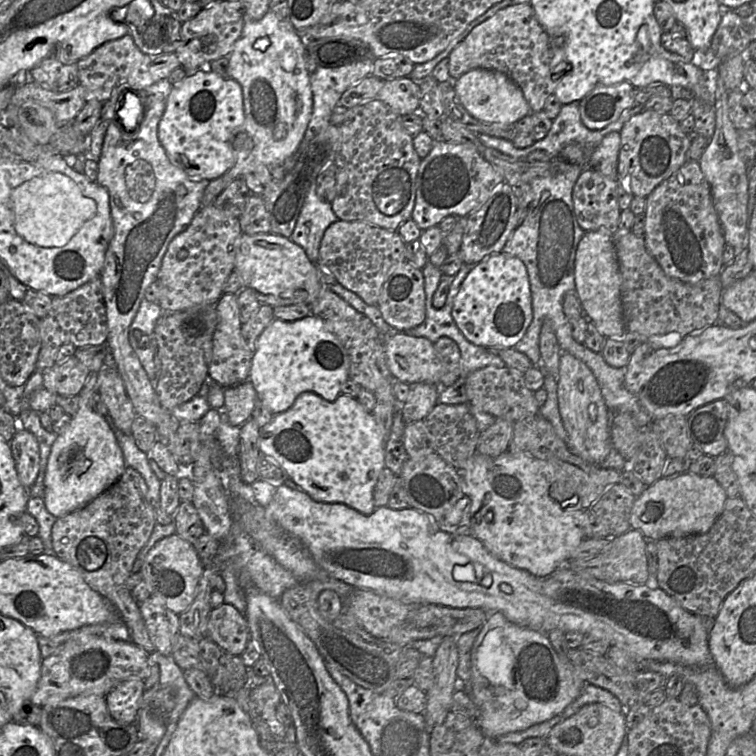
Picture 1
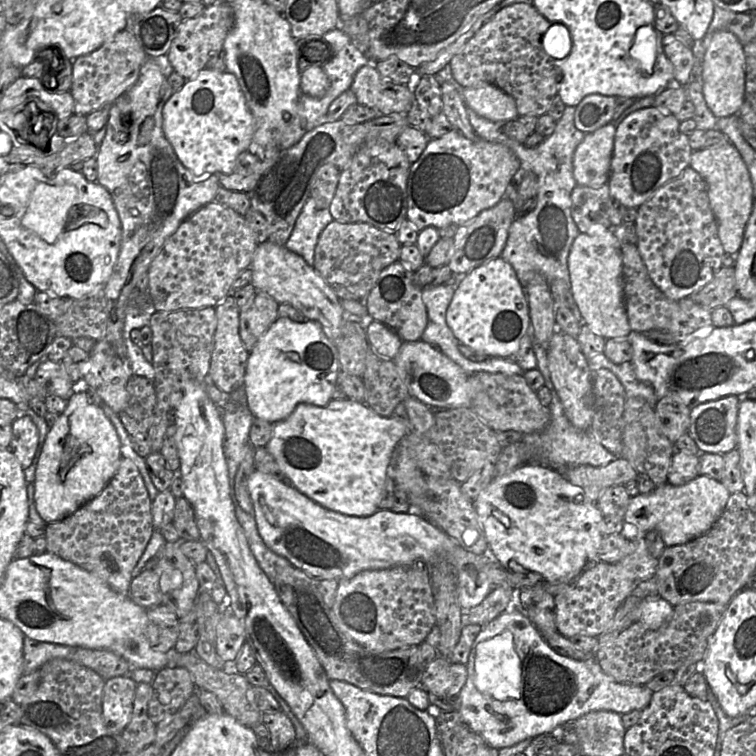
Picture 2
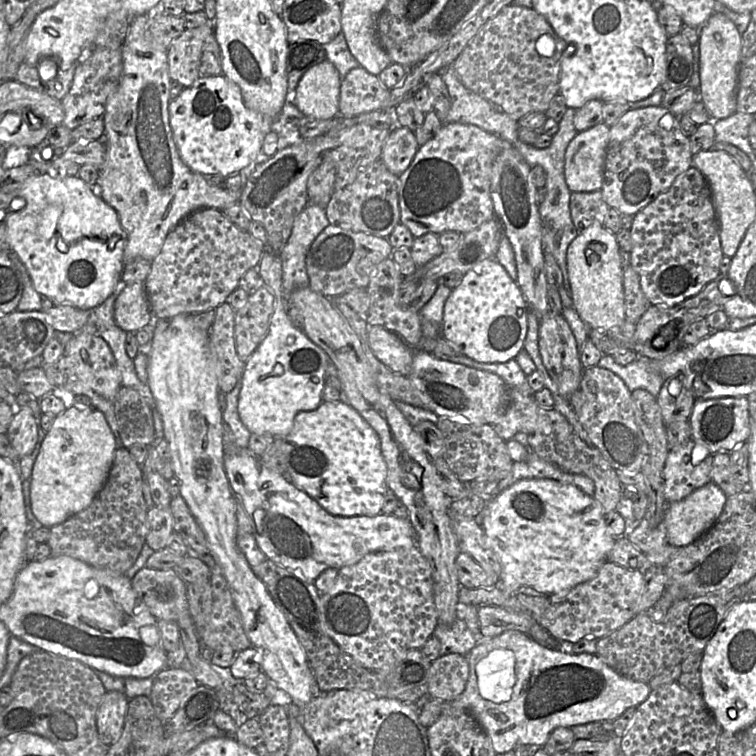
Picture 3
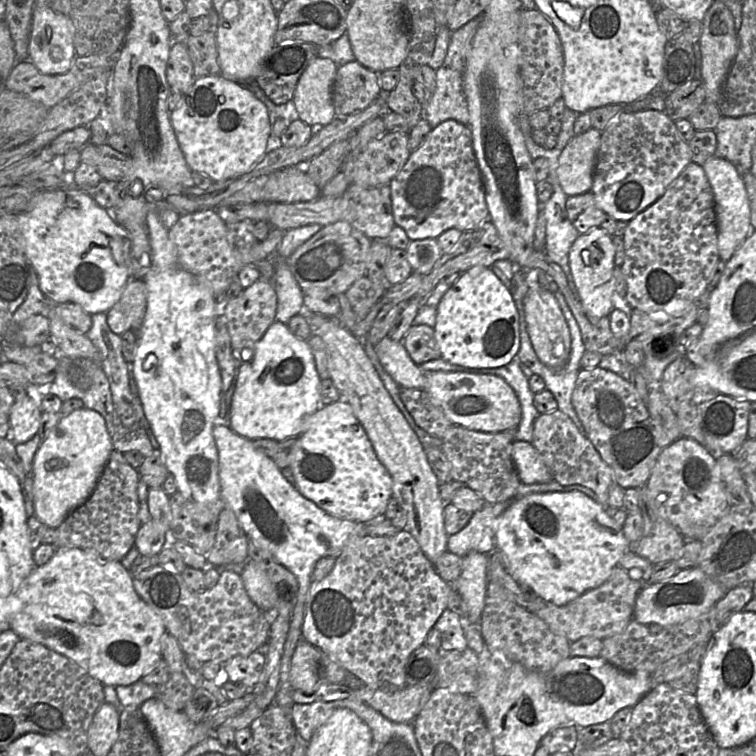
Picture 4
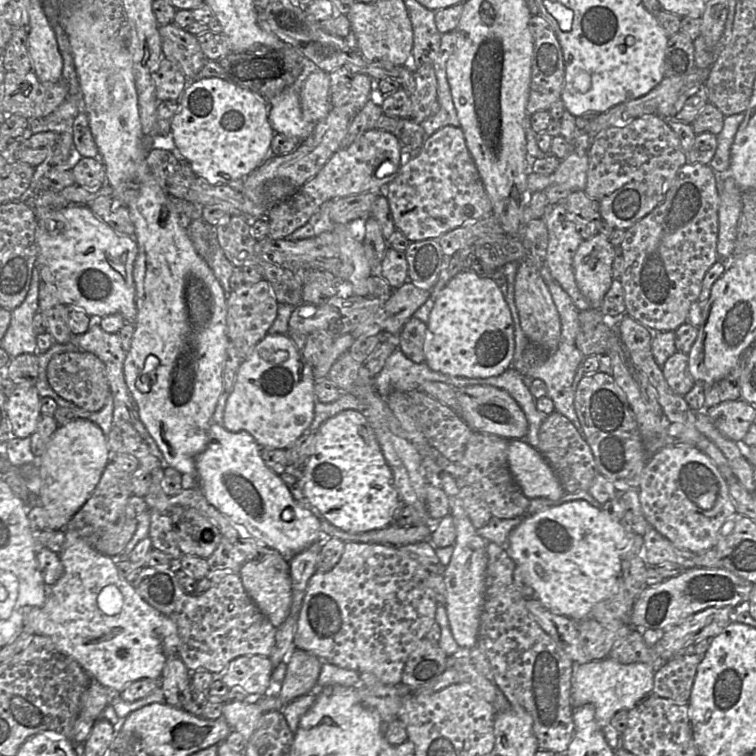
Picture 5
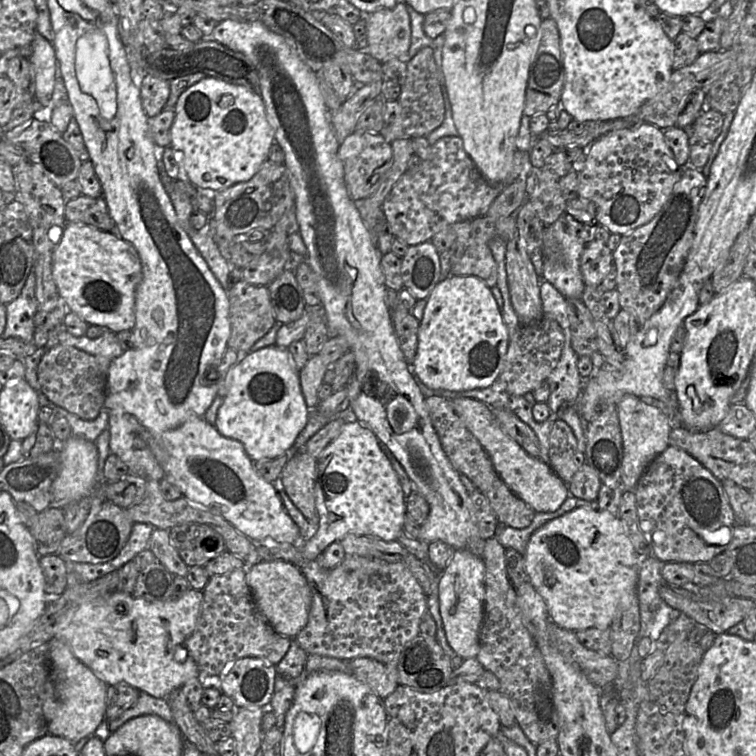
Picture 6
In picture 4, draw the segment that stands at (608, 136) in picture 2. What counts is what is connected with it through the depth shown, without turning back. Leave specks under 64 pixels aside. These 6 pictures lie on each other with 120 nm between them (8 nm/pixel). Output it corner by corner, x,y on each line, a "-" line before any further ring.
591,128
575,135
559,157
557,177
567,196
591,191
602,132

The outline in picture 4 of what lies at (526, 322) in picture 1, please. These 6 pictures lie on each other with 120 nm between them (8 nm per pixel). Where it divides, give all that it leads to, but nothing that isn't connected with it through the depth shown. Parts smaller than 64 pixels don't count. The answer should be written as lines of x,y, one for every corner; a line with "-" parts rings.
474,266
450,285
436,307
434,336
440,358
469,368
495,368
512,361
520,348
519,313
511,290
491,270

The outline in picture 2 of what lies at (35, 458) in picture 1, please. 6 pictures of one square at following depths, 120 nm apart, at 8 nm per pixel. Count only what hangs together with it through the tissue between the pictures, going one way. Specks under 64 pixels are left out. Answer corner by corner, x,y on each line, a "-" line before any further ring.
28,415
17,417
11,424
12,439
10,450
23,469
29,467
34,459
39,442
39,432

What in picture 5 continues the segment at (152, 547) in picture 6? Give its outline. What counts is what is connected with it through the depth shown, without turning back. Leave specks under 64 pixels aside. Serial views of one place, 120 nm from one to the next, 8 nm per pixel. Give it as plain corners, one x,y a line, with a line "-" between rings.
156,510
150,511
150,526
148,537
151,539
152,547
169,555
174,562
177,562
182,553
177,545
175,535
171,527
169,513
162,513

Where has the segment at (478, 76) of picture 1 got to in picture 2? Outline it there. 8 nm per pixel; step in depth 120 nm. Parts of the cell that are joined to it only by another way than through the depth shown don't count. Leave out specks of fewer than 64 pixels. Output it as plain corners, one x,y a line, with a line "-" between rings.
494,85
463,88
461,95
467,107
493,122
504,123
519,116
514,98

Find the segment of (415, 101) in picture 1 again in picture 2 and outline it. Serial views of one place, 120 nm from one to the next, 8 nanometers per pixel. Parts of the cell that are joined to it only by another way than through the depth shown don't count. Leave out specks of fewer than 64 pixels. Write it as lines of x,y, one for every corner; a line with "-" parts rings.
373,63
357,71
350,90
355,94
358,104
385,115
405,114
414,103
411,84
395,84
382,77

